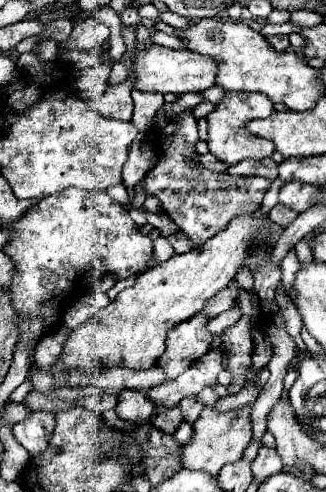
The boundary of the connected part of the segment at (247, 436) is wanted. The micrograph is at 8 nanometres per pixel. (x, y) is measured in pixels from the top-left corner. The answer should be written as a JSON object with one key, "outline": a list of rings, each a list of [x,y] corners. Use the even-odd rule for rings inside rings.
{"outline":[[[211,406],[203,408],[201,416],[193,424],[191,440],[181,448],[181,464],[187,470],[203,470],[211,476],[219,476],[219,470],[225,464],[237,462],[243,456],[243,450],[251,442],[251,422],[249,422],[251,406],[243,406],[231,412],[215,412]]]}

